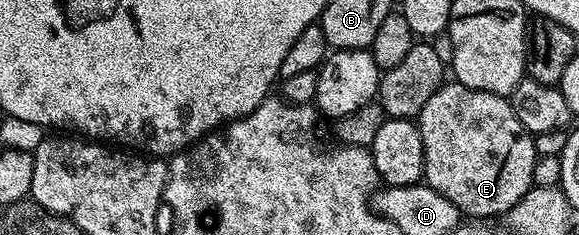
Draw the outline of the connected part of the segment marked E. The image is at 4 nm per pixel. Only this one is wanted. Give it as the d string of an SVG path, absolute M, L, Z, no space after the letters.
M445 82L422 106L418 127L424 151L424 180L429 188L442 194L468 218L503 217L533 187L532 175L536 161L536 141L526 131L511 103L498 94L474 90L465 84Z

